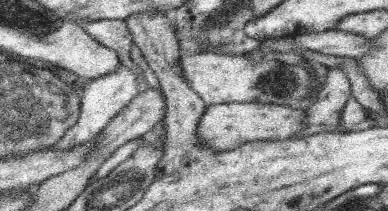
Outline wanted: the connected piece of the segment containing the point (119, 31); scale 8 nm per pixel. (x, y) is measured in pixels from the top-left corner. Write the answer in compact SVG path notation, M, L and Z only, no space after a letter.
M105 19L78 23L83 26L84 31L88 32L100 45L113 49L120 58L120 63L136 73L138 81L138 94L150 89L143 77L143 71L133 62L130 56L130 46L133 44L133 37L126 29L123 20Z

